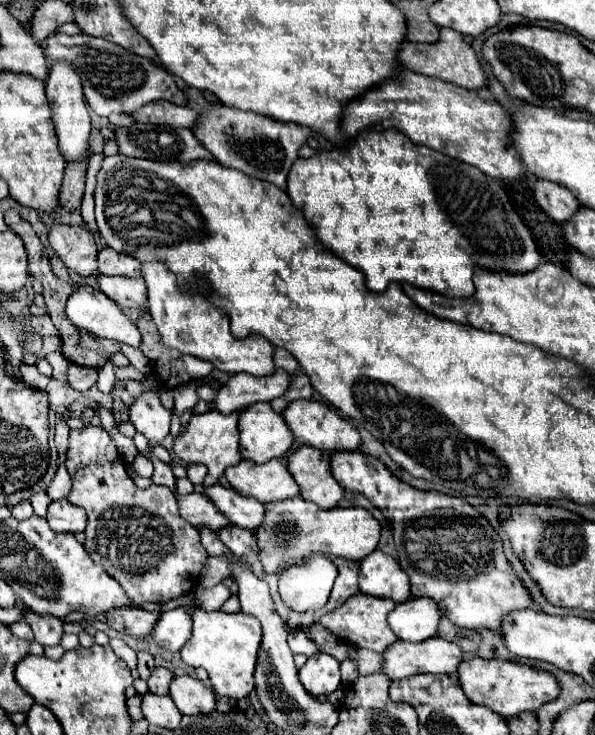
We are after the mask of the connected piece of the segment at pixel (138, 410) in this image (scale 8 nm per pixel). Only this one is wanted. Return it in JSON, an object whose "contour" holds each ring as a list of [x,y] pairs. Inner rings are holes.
{"contour":[[[146,391],[128,407],[128,417],[138,433],[146,435],[150,445],[160,443],[170,431],[170,411],[160,401],[158,391]]]}

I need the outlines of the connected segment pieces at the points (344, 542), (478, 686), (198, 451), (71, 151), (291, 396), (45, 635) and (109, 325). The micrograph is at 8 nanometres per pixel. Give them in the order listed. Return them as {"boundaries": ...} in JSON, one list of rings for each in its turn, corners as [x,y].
{"boundaries":[[[[300,497],[266,503],[266,507],[268,515],[264,515],[264,523],[254,531],[254,537],[258,541],[258,555],[266,575],[276,575],[288,569],[290,561],[300,563],[316,553],[362,561],[376,549],[380,539],[378,521],[370,515],[368,509],[362,507],[320,509],[318,505]]],[[[482,657],[464,659],[458,667],[458,681],[464,695],[472,703],[484,705],[502,717],[512,717],[522,711],[538,711],[540,705],[556,699],[560,693],[558,681],[552,673],[500,659],[482,659]]],[[[208,411],[202,415],[192,415],[192,419],[188,421],[188,427],[186,427],[186,433],[182,433],[174,439],[172,451],[180,461],[204,465],[208,469],[204,487],[216,485],[226,467],[242,461],[240,449],[238,449],[238,413],[222,415],[220,411]]],[[[56,61],[50,67],[50,77],[46,81],[46,95],[48,95],[48,103],[52,107],[52,117],[54,117],[56,135],[58,135],[58,147],[60,147],[66,163],[84,165],[88,159],[88,151],[90,151],[90,117],[88,117],[88,109],[84,105],[80,77],[68,63]]],[[[304,373],[292,377],[290,385],[288,385],[288,391],[284,393],[284,399],[286,401],[294,401],[294,399],[310,399],[312,397],[312,387],[310,387],[310,381]]],[[[24,611],[24,621],[32,627],[34,639],[42,645],[58,645],[62,635],[62,619],[56,619],[54,615],[36,615],[34,611]]],[[[78,285],[68,297],[66,315],[72,325],[82,331],[116,339],[132,347],[140,345],[140,333],[136,325],[124,315],[124,311],[104,293],[94,291],[88,285]]]]}

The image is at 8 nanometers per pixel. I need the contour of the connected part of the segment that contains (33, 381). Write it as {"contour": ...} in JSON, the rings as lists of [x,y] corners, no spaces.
{"contour":[[[22,364],[22,365],[21,365],[21,366],[20,366],[20,367],[32,367],[32,368],[35,368],[35,369],[34,369],[34,371],[31,371],[31,372],[30,372],[30,373],[29,373],[29,385],[31,385],[31,386],[33,386],[33,387],[34,387],[34,388],[36,388],[36,389],[38,389],[38,390],[45,390],[45,388],[46,388],[46,386],[47,386],[47,384],[48,384],[48,382],[49,382],[49,378],[47,378],[47,377],[45,377],[45,376],[42,376],[42,375],[41,375],[41,374],[40,374],[40,373],[39,373],[39,372],[38,372],[38,371],[37,371],[37,369],[36,369],[36,367],[35,367],[35,366],[26,366],[26,364]]]}

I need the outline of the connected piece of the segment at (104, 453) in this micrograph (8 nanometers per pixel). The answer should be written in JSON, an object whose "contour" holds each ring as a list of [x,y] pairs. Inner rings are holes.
{"contour":[[[102,427],[70,429],[66,469],[72,479],[72,489],[66,499],[76,507],[84,507],[88,515],[84,549],[94,563],[100,563],[108,571],[108,575],[112,575],[122,585],[134,607],[140,607],[142,603],[164,603],[196,587],[200,571],[208,557],[200,541],[200,531],[180,519],[176,497],[168,487],[150,485],[148,489],[138,489],[134,485],[128,475],[126,463],[120,459],[118,447],[108,431],[104,431]]]}

